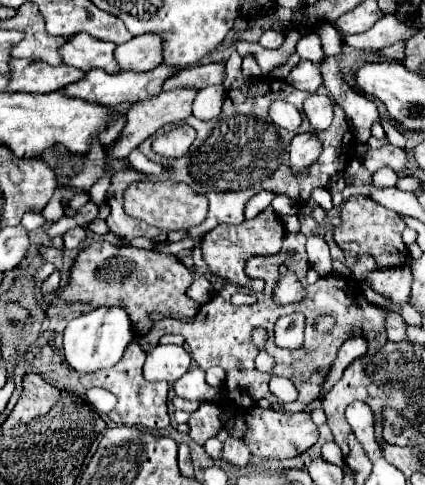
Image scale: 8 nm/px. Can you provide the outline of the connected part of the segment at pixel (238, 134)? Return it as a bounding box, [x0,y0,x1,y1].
[171,79,355,237]

